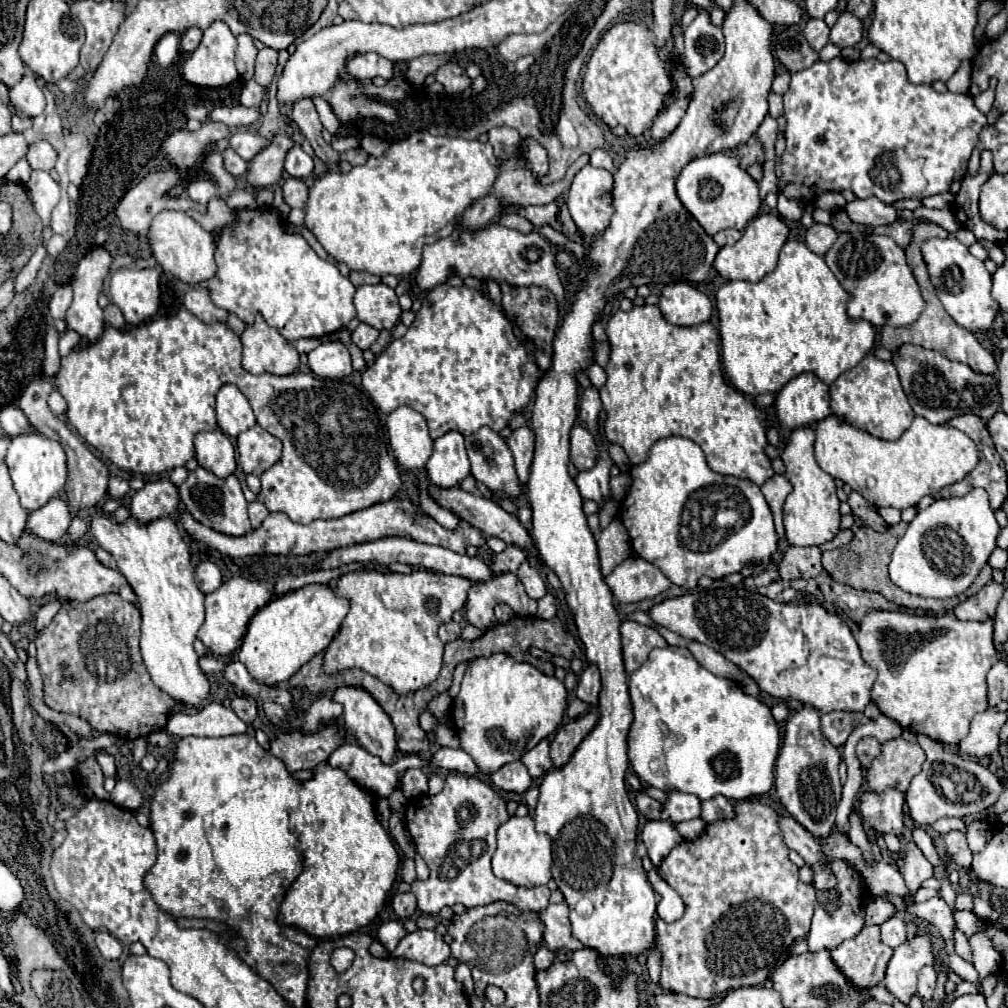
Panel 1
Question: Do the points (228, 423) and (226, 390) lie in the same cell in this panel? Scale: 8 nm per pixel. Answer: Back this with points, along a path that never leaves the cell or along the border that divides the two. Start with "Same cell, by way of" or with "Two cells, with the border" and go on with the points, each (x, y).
Same cell, by way of (222, 417)

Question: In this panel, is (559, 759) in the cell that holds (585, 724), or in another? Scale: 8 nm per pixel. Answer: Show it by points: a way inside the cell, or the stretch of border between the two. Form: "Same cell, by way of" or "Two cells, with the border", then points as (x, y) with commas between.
Same cell, by way of (572, 743)

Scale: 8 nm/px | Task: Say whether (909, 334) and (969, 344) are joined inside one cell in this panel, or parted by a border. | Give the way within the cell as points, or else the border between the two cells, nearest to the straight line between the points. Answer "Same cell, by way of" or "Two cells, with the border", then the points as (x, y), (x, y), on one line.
Same cell, by way of (953, 328)

